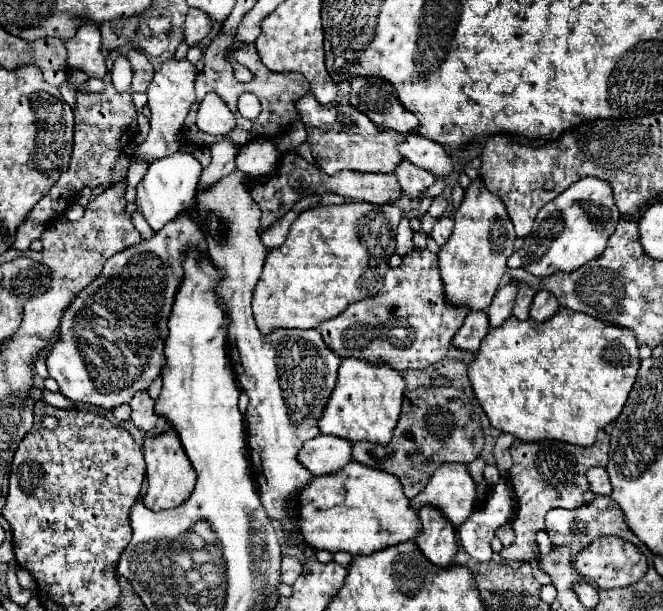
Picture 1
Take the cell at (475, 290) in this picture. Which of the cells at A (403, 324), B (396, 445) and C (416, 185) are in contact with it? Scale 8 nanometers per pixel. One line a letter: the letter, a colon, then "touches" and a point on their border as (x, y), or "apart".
A: touches (443, 289)
B: apart
C: apart

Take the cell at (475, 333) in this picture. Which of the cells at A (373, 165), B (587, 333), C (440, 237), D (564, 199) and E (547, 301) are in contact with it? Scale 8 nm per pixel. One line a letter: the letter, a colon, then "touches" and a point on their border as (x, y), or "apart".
A: apart
B: touches (481, 341)
C: apart
D: apart
E: apart

